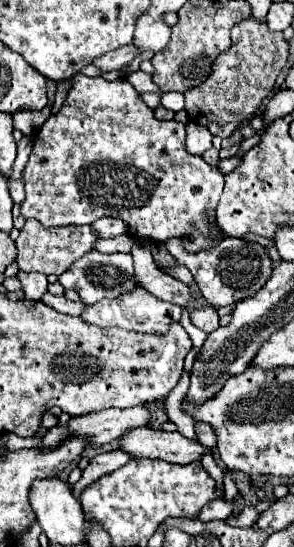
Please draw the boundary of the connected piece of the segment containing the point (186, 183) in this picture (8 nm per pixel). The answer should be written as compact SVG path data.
M75 74L73 88L61 110L51 114L35 134L33 150L23 172L27 196L21 202L21 214L41 220L43 226L93 224L97 218L115 216L129 224L131 236L153 242L165 242L173 236L181 238L195 226L203 228L205 214L215 212L223 192L223 174L201 156L187 152L185 128L187 126L177 120L157 120L153 110L125 78L107 82L103 78Z

